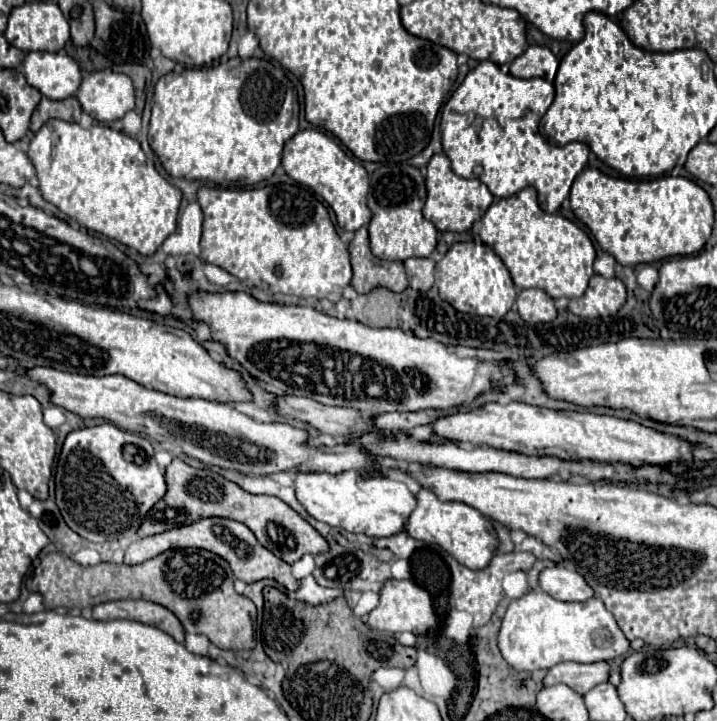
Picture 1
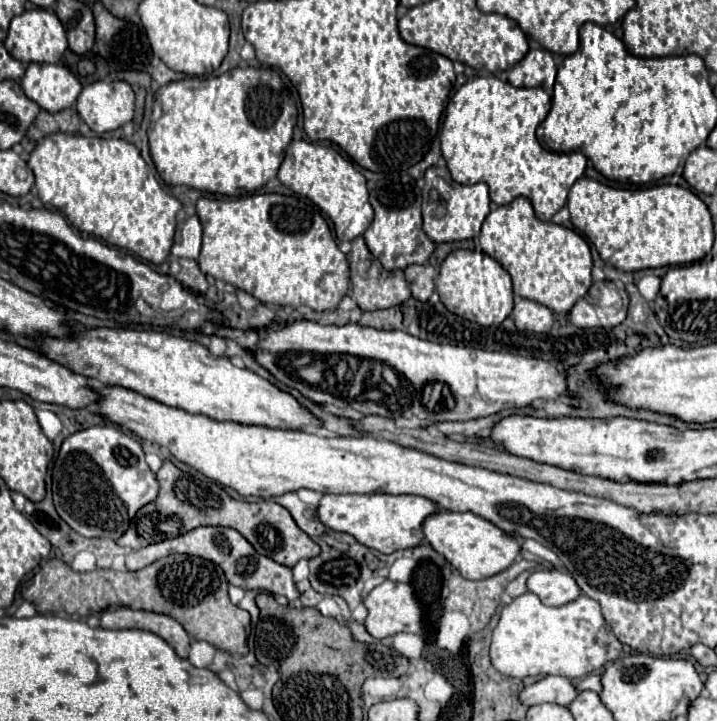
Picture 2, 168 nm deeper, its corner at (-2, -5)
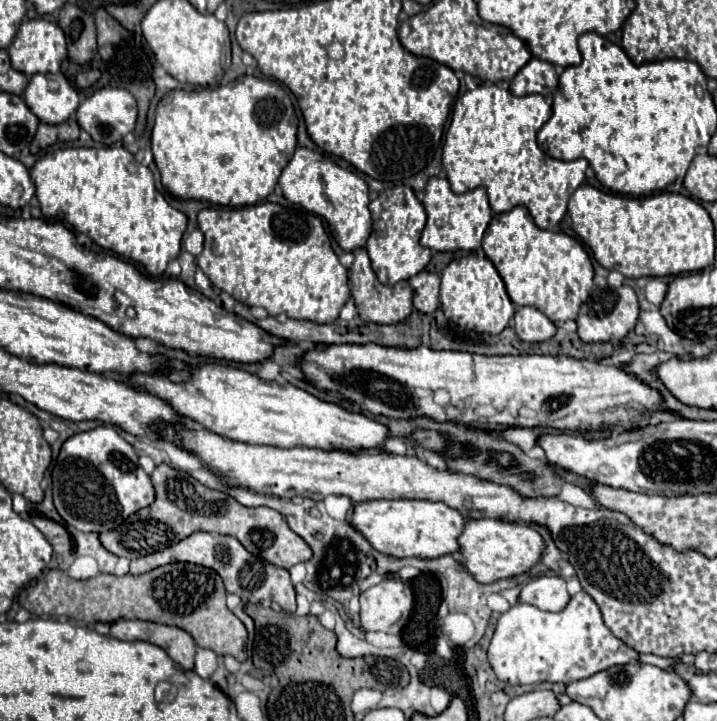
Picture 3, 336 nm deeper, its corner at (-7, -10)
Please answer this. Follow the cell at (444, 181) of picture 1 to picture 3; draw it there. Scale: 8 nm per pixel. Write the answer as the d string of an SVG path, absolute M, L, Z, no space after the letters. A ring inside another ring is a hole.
M432 176L426 184L424 208L428 214L428 222L422 232L420 244L430 250L438 250L438 252L478 250L482 244L484 230L488 228L492 220L492 210L488 204L486 188L476 188L464 194L454 194L450 190L450 182L446 178L436 178L436 176Z

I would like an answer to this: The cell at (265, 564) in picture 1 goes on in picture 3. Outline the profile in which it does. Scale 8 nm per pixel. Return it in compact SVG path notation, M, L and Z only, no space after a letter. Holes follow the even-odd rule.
M194 532L188 538L180 540L178 544L136 558L130 562L130 574L144 574L150 572L158 566L170 564L170 562L192 562L192 564L200 564L206 568L212 568L220 574L220 578L224 580L226 592L230 594L238 594L244 602L264 602L264 600L272 600L278 602L286 612L296 612L296 592L290 580L288 570L284 568L276 568L274 564L266 562L264 558L258 558L254 554L250 554L234 536L224 536L224 534L210 534L210 532Z

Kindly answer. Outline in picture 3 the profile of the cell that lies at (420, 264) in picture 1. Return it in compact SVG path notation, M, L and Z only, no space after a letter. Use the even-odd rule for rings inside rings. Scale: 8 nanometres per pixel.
M420 272L412 276L408 282L414 290L414 308L422 314L432 314L438 308L440 276L434 272Z

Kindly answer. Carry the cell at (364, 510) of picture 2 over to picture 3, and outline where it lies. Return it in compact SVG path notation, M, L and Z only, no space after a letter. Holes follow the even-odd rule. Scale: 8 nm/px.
M370 500L352 510L352 526L382 554L394 558L438 558L458 552L458 536L464 516L444 502L430 500Z

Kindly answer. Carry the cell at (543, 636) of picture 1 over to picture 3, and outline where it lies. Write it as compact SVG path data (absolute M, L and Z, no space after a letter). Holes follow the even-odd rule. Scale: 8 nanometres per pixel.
M582 590L572 596L562 612L544 612L524 602L512 606L498 620L488 660L498 680L512 686L536 682L570 684L600 670L638 660L638 654L606 628L598 604Z

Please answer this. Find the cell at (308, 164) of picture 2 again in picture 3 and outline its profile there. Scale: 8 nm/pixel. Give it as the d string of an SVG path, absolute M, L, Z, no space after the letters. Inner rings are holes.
M298 146L292 160L282 170L278 184L282 186L286 200L304 206L306 210L322 216L328 222L328 228L342 250L350 252L362 248L368 242L368 236L372 234L372 214L368 210L368 184L352 170L338 166L324 152Z

